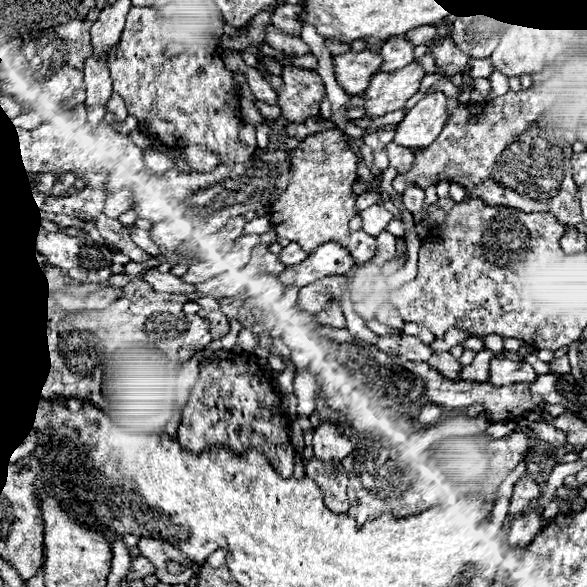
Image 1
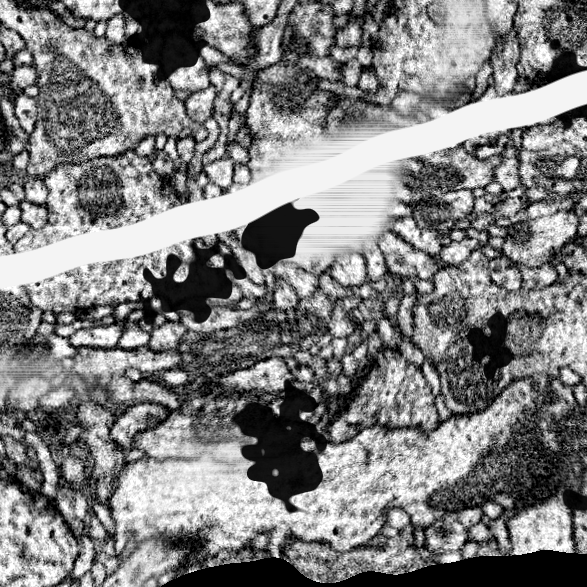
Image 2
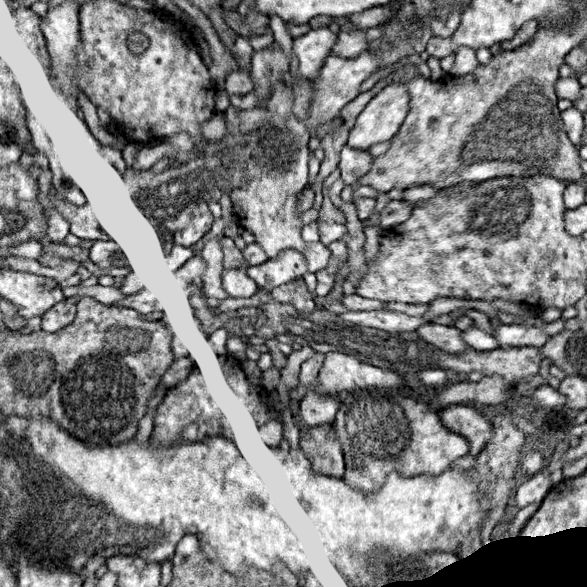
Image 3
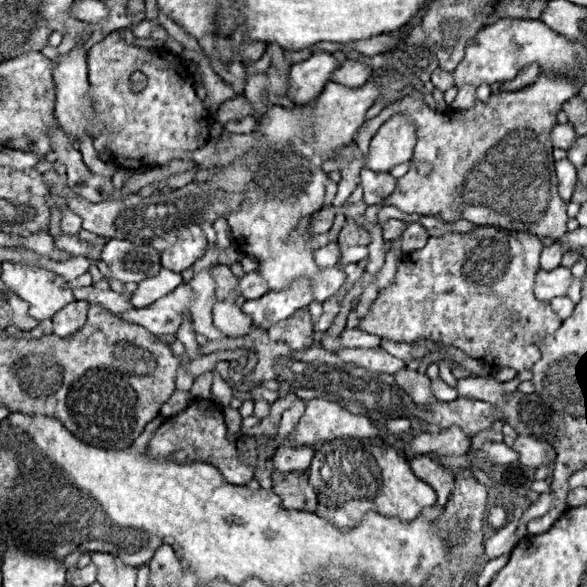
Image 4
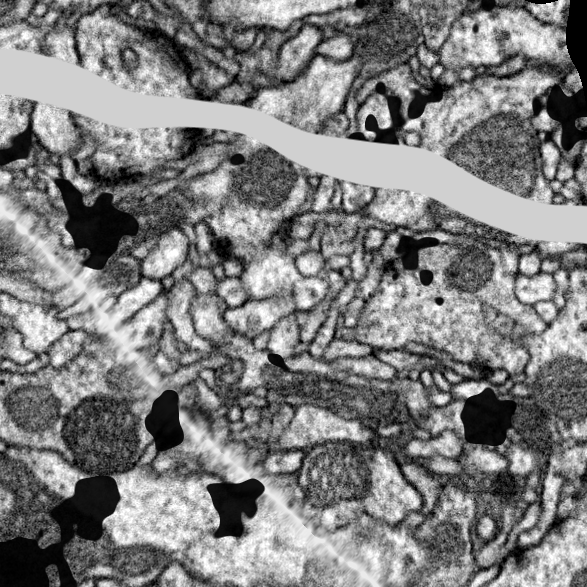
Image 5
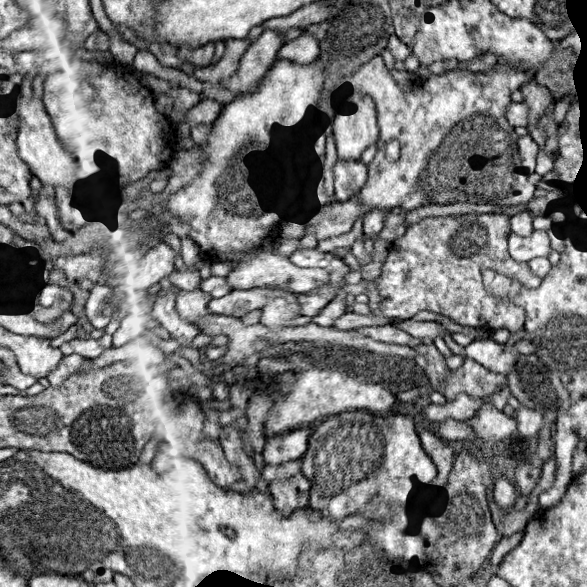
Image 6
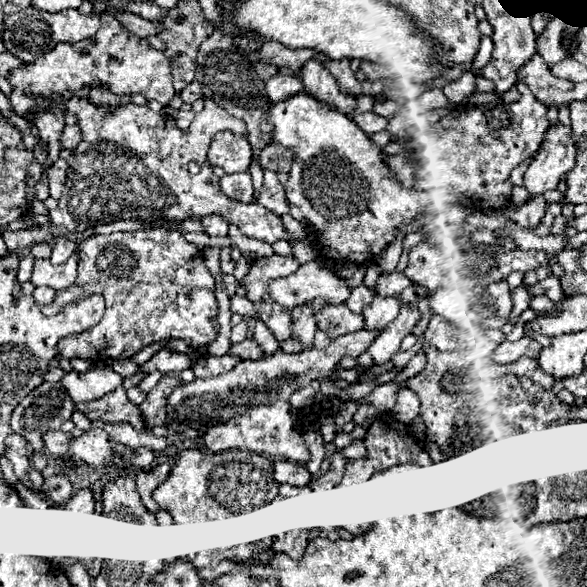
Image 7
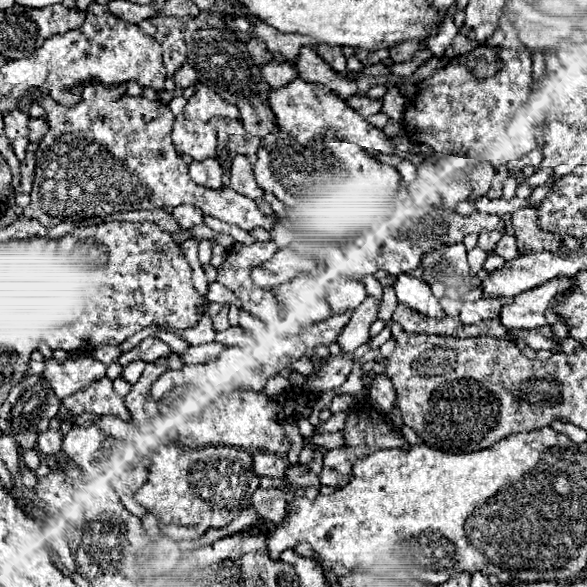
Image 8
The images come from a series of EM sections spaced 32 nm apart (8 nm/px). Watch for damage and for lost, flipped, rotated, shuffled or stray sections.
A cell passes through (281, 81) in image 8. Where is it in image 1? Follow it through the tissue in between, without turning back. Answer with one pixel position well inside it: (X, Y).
(397, 53)

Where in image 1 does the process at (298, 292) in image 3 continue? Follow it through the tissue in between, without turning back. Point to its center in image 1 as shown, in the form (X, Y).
(332, 315)

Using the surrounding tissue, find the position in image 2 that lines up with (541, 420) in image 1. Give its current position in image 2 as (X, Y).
(61, 385)

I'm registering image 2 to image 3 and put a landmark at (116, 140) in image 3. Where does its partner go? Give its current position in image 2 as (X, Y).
(462, 98)

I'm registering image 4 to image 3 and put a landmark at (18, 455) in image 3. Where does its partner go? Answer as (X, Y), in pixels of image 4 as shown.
(18, 445)

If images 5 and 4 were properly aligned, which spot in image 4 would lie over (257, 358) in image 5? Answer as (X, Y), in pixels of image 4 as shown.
(271, 348)

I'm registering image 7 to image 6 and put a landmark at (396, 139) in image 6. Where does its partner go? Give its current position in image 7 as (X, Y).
(191, 162)

